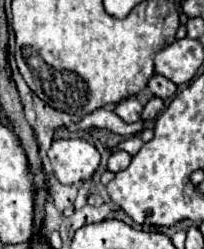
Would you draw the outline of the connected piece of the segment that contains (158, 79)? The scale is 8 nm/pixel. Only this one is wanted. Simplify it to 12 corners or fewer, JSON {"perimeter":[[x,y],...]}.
{"perimeter":[[154,75],[148,87],[156,97],[170,99],[178,89],[170,79]]}

